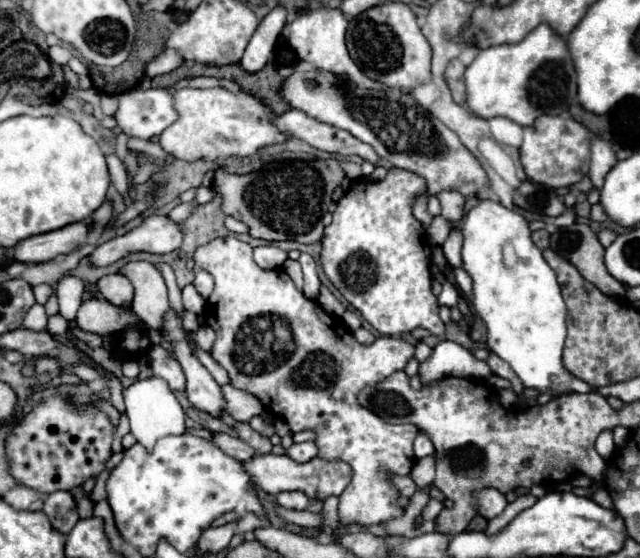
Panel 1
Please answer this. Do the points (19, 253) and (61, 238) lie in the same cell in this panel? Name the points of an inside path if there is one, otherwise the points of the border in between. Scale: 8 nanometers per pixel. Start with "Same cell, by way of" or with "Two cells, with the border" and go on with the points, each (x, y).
Same cell, by way of (36, 249)

